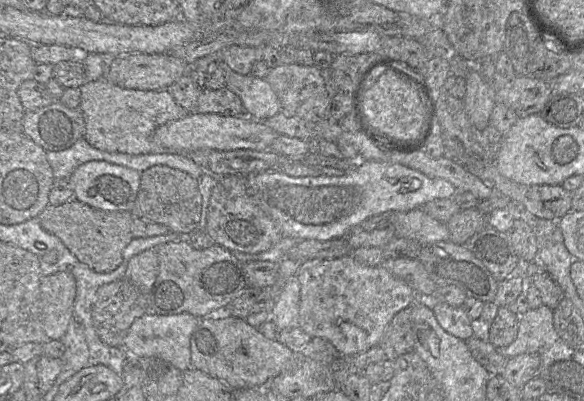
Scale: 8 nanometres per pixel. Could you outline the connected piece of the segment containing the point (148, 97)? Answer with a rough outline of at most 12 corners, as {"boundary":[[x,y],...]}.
{"boundary":[[104,77],[79,89],[83,138],[101,151],[169,153],[159,126],[188,114],[167,89]]}

